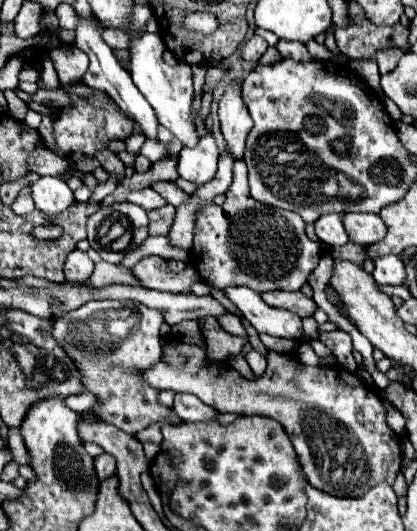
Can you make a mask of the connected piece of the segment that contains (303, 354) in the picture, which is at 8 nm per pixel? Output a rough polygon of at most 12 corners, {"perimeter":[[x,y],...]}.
{"perimeter":[[301,344],[297,358],[303,366],[319,366],[319,356]]}

